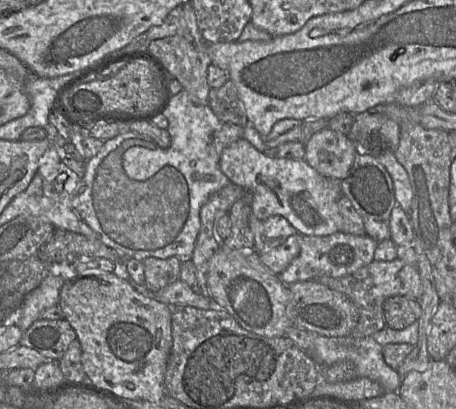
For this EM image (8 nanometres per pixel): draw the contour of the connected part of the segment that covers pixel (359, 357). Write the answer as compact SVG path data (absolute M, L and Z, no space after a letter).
M318 334L314 345L325 365L348 360L354 364L358 377L377 382L385 392L396 392L399 389L401 376L384 361L383 346L372 336L355 339L351 336L328 337Z

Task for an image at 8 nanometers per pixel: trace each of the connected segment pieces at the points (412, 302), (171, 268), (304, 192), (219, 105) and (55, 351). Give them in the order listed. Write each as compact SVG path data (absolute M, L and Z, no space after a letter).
M392 296L383 304L383 317L387 327L403 330L421 316L419 300L407 296Z
M173 256L167 259L147 257L143 261L144 286L151 292L157 292L175 282L180 277L182 259Z
M241 138L224 149L219 167L232 183L241 186L251 196L252 214L258 219L282 216L302 236L328 236L341 231L342 219L338 208L342 195L341 180L319 174L304 159L270 157Z
M228 80L220 88L210 88L208 104L224 124L242 127L248 124L248 118L238 96L237 88L231 80Z
M39 318L23 331L20 345L38 351L47 360L59 361L77 337L66 319Z

